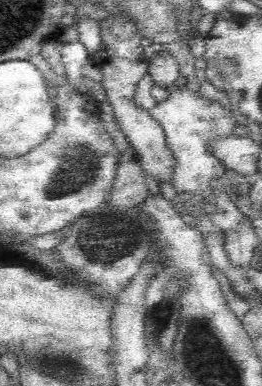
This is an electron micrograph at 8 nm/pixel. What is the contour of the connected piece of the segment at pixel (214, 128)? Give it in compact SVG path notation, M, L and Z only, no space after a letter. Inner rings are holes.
M187 87L173 90L167 100L157 103L157 106L153 106L148 111L162 125L167 146L173 151L177 161L168 192L170 194L192 193L201 203L208 200L207 196L212 194L208 182L212 178L220 177L227 169L219 162L215 153L211 153L211 144L233 134L235 126L238 126L235 124L237 118L233 118L231 110L221 106L217 99L207 99L199 91Z

